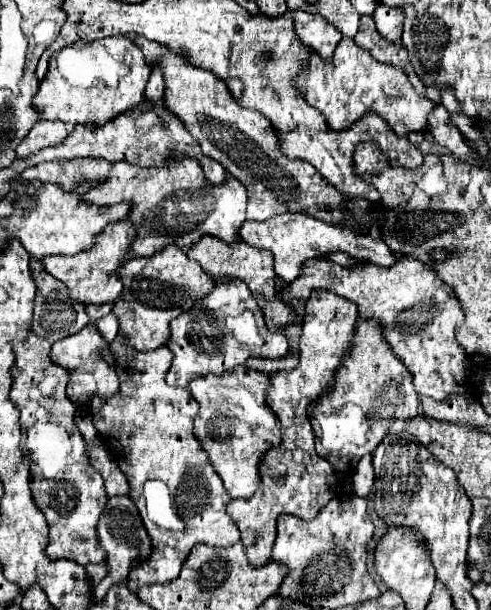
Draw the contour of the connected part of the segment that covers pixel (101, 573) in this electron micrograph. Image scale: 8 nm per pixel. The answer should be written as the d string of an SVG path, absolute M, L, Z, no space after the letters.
M99 563L99 565L87 565L85 569L87 569L87 576L93 585L99 583L99 581L107 575L105 563Z

